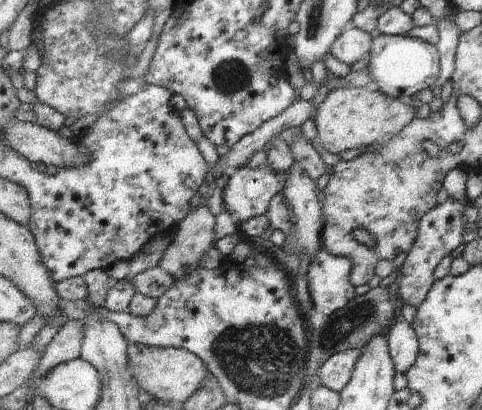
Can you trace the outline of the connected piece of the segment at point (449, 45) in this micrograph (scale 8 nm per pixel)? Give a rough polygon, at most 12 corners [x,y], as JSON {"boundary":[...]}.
{"boundary":[[435,21],[440,34],[441,77],[452,81],[462,32],[454,21]]}

